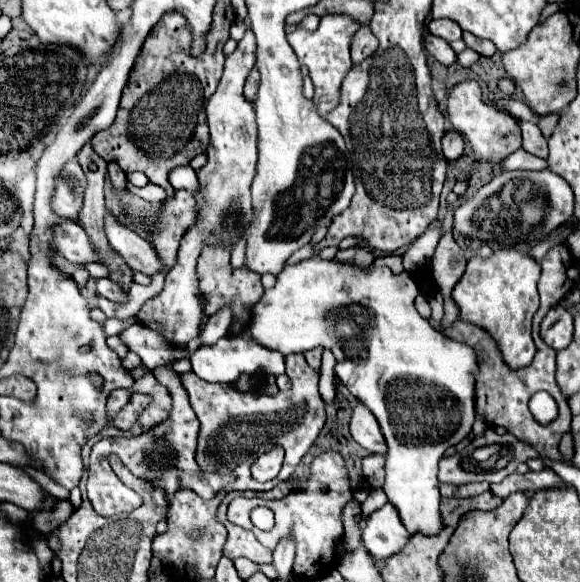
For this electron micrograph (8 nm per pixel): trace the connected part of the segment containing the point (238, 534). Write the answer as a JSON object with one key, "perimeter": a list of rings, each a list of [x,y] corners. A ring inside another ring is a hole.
{"perimeter":[[[227,493],[225,499],[223,499],[221,505],[219,505],[219,511],[217,511],[217,519],[227,527],[227,541],[225,541],[225,545],[223,545],[223,555],[229,557],[229,559],[247,557],[247,559],[251,559],[251,561],[257,563],[257,565],[267,565],[267,563],[271,563],[271,561],[273,561],[273,559],[271,559],[271,551],[265,549],[265,547],[257,541],[257,537],[255,537],[253,533],[249,533],[249,531],[245,531],[245,529],[241,529],[241,527],[237,527],[237,525],[233,525],[233,523],[227,521],[225,511],[227,511],[227,505],[229,505],[229,501],[231,501],[233,497],[235,497],[235,493]]]}

